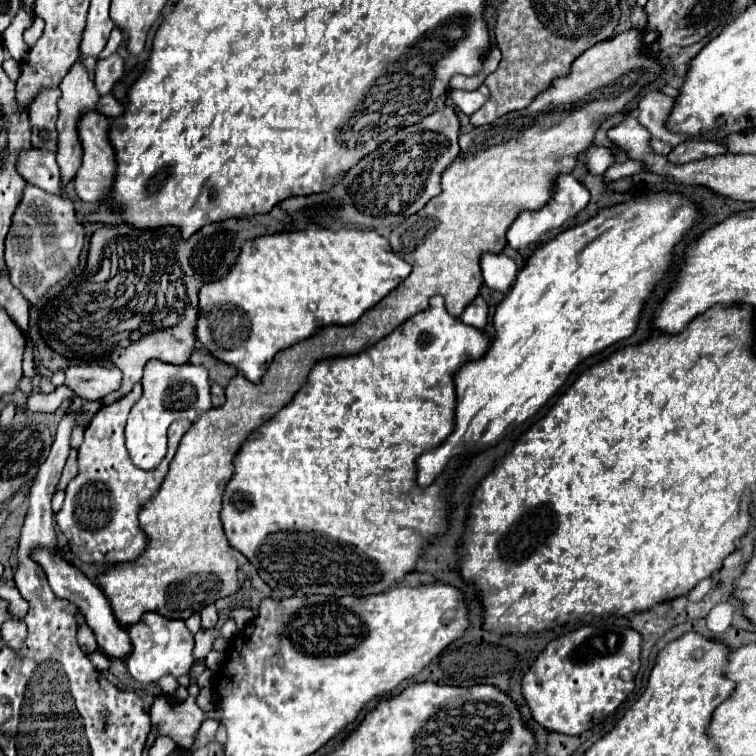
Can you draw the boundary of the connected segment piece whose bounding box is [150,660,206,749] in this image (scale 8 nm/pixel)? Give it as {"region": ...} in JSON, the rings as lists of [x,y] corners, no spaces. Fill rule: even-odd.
{"region":[[[205,660],[195,663],[190,670],[191,683],[188,687],[188,698],[182,703],[172,705],[164,695],[160,695],[152,709],[152,725],[158,727],[160,735],[170,735],[176,739],[176,745],[182,749],[190,749],[194,743],[194,735],[204,719],[204,711],[196,705],[196,695],[200,688],[194,682],[195,678],[206,669]]]}

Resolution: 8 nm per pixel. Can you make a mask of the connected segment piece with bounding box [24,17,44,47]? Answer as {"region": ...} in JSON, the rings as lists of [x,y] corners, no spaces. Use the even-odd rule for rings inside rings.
{"region":[[[34,19],[34,23],[32,23],[32,27],[30,29],[26,29],[26,33],[24,33],[24,41],[28,43],[28,47],[32,47],[38,39],[40,39],[40,35],[42,35],[42,29],[44,29],[44,23],[42,23],[42,19]]]}

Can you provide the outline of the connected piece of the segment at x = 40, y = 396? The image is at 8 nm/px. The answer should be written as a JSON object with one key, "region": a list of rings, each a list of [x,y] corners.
{"region":[[[64,385],[56,387],[56,391],[50,393],[50,395],[46,395],[46,393],[32,393],[28,397],[26,409],[28,411],[40,411],[40,413],[52,413],[52,411],[56,411],[60,407],[60,403],[64,399],[70,399],[72,395],[74,393],[68,387],[64,387]]]}

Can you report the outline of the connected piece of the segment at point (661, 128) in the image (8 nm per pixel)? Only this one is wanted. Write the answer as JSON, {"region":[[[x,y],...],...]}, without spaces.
{"region":[[[648,91],[640,101],[638,101],[638,121],[652,133],[652,137],[658,137],[672,147],[678,143],[684,143],[686,137],[672,133],[666,129],[664,121],[672,109],[672,97],[660,93],[660,91]]]}

